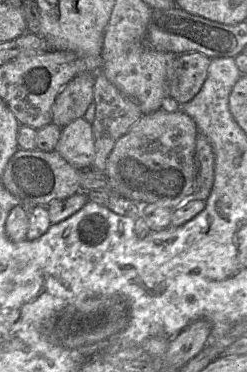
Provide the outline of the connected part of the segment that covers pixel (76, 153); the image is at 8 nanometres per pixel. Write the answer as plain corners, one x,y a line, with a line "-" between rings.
82,117
63,127
55,151
76,169
91,168
95,156
91,124

